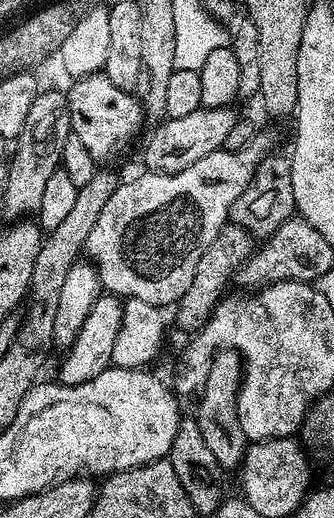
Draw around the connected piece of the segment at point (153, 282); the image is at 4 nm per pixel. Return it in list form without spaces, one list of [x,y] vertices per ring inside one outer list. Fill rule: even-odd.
[[[260,128],[244,148],[237,151],[215,150],[210,152],[210,156],[202,156],[202,160],[190,164],[190,168],[182,168],[182,172],[140,172],[137,178],[129,182],[121,181],[114,196],[106,200],[106,208],[102,208],[102,216],[98,216],[98,224],[94,224],[86,247],[87,257],[95,265],[101,287],[124,300],[137,298],[161,308],[171,307],[182,292],[190,288],[194,268],[198,268],[198,259],[206,248],[210,248],[210,240],[214,240],[225,222],[229,221],[234,200],[246,192],[246,184],[250,184],[258,164],[276,149],[275,132]]]

